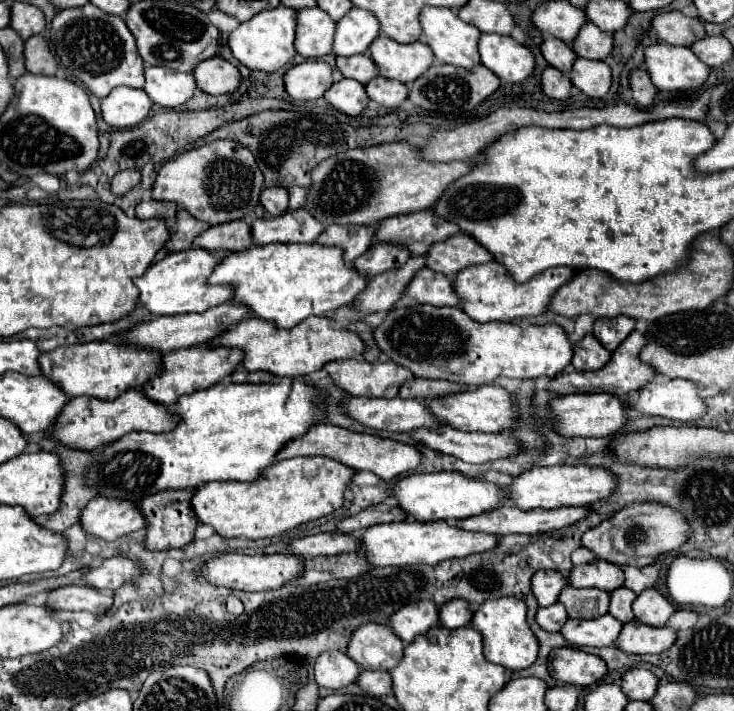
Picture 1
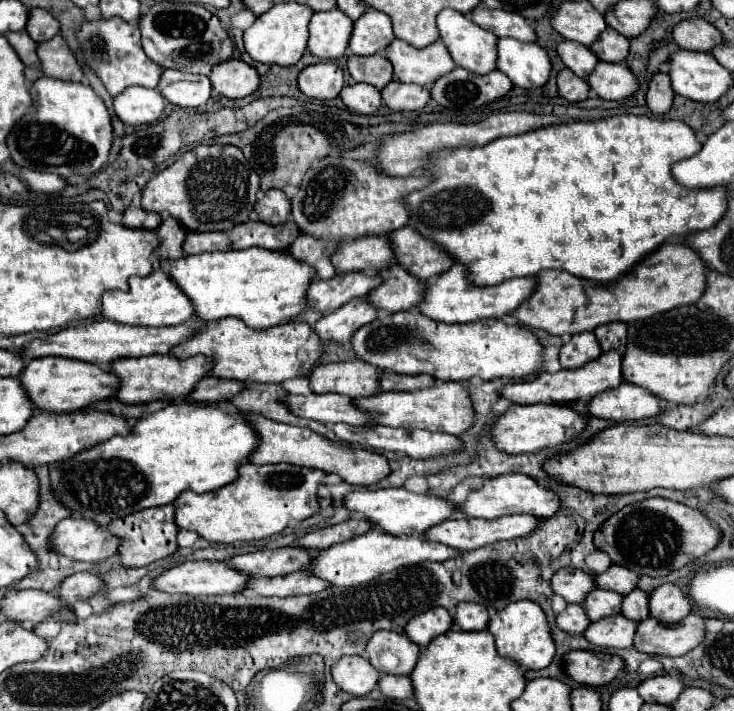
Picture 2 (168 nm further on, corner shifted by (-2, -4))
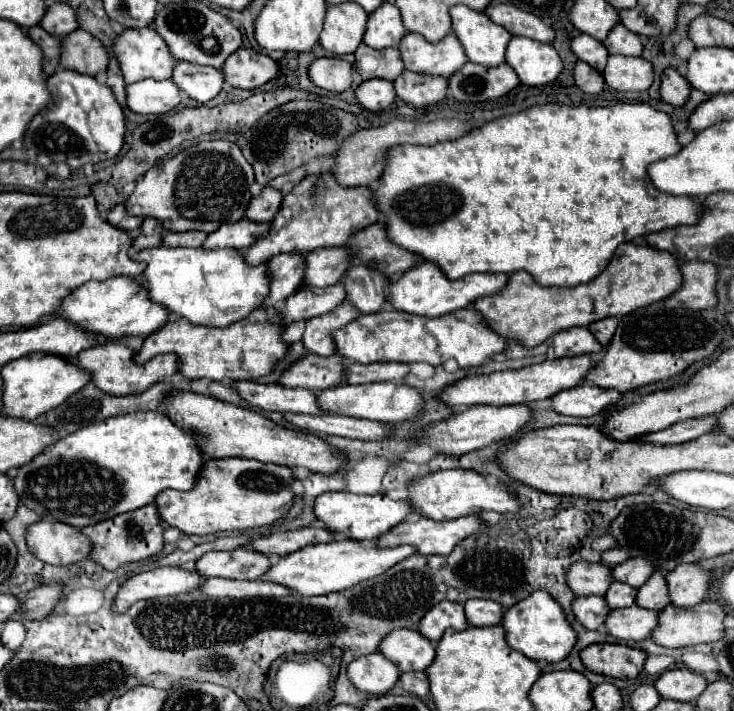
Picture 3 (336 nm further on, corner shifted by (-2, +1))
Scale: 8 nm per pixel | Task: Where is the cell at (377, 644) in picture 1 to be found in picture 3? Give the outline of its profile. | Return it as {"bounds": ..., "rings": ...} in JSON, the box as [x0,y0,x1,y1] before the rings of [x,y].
{"bounds":[379,630,435,672],"rings":[[[393,630],[379,644],[379,652],[391,658],[401,672],[425,670],[435,658],[435,646],[417,630]]]}

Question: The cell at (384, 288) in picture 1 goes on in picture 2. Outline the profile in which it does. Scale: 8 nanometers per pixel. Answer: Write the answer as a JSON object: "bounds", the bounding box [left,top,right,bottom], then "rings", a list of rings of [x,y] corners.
{"bounds":[313,299,377,345],"rings":[[[351,299],[347,305],[339,307],[337,311],[323,315],[315,325],[313,331],[319,335],[321,341],[335,341],[339,345],[345,345],[351,335],[371,323],[375,319],[377,311],[375,307],[371,307],[371,303],[367,303],[367,299]]]}

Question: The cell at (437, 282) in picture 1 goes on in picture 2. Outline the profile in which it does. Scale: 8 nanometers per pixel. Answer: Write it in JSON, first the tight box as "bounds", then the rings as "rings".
{"bounds":[367,265,425,313],"rings":[[[397,265],[381,269],[379,277],[383,279],[383,283],[367,295],[367,301],[371,305],[387,313],[397,313],[415,307],[415,297],[419,299],[419,287],[423,287],[425,281],[411,279],[411,275],[407,275],[407,271]]]}

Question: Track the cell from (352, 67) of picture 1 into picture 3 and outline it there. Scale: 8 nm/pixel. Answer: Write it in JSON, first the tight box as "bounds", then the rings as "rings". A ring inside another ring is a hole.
{"bounds":[355,44,403,82],"rings":[[[365,44],[359,46],[359,50],[355,50],[355,68],[361,74],[363,80],[371,80],[371,78],[383,78],[393,82],[401,72],[403,72],[403,60],[399,56],[397,48],[383,48],[383,50],[373,50]],[[363,56],[373,56],[377,58],[377,68],[373,72],[365,72],[361,68],[361,58]]]}

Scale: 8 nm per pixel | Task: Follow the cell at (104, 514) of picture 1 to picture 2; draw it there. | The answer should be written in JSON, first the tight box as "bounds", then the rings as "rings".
{"bounds":[49,519,119,563],"rings":[[[63,519],[51,533],[49,549],[69,557],[73,561],[99,563],[107,557],[115,555],[115,547],[119,547],[119,539],[107,535],[105,527],[91,523],[91,519]]]}

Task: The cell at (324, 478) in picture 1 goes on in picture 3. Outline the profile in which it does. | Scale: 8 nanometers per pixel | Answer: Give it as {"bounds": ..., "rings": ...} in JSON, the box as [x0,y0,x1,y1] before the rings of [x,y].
{"bounds":[155,458,297,534],"rings":[[[211,458],[205,464],[205,470],[193,490],[189,490],[189,492],[165,490],[163,494],[159,494],[155,498],[155,504],[159,508],[161,520],[179,528],[185,534],[215,534],[215,532],[225,532],[225,530],[253,530],[253,528],[269,526],[287,516],[287,512],[293,506],[295,494],[291,490],[291,484],[295,480],[297,478],[295,478],[293,470],[287,466],[265,464],[265,462],[249,460],[249,458],[221,458],[221,460]]]}

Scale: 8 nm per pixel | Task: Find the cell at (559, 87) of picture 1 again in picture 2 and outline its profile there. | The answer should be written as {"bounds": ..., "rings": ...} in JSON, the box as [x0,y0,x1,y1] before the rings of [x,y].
{"bounds":[557,67,591,101],"rings":[[[567,67],[557,75],[557,87],[559,87],[559,95],[569,101],[583,101],[589,97],[589,91],[591,91],[589,83],[585,79],[577,77]]]}

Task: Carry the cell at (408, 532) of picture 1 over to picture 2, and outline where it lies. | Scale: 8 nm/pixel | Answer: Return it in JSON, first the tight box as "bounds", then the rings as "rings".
{"bounds":[305,529,461,587],"rings":[[[371,529],[361,537],[355,537],[355,539],[337,543],[325,551],[319,551],[315,559],[311,559],[311,563],[305,567],[305,571],[327,581],[333,587],[355,587],[411,563],[445,561],[455,555],[461,555],[461,553],[455,549],[447,549],[445,545],[439,545],[439,543],[427,543],[423,537],[393,537],[379,529]]]}

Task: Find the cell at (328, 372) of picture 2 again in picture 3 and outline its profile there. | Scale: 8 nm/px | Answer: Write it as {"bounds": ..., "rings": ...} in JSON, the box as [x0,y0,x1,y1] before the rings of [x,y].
{"bounds":[279,354,347,392],"rings":[[[309,354],[295,362],[279,380],[283,386],[291,388],[309,388],[313,392],[335,388],[339,384],[347,382],[347,366],[345,358],[339,358],[339,354],[333,354],[329,358]]]}

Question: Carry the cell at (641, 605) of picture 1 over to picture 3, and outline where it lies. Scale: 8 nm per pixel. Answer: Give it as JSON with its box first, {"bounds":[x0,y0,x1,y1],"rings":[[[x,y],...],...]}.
{"bounds":[665,564,709,608],"rings":[[[679,564],[665,578],[671,604],[679,608],[691,608],[699,604],[709,588],[709,574],[697,564]]]}

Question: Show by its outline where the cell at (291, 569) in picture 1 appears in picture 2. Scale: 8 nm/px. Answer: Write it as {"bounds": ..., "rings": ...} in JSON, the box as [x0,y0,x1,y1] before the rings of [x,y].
{"bounds":[153,561,247,595],"rings":[[[187,561],[181,563],[177,567],[171,567],[167,571],[163,571],[159,577],[153,579],[153,587],[157,591],[163,593],[171,593],[171,595],[225,595],[225,593],[237,593],[243,591],[243,583],[247,583],[247,575],[235,575],[235,571],[231,571],[231,567],[223,567],[223,561]]]}

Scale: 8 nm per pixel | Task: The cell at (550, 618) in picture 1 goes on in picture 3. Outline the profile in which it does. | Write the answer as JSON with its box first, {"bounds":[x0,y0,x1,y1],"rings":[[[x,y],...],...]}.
{"bounds":[573,596,611,630],"rings":[[[585,596],[585,598],[575,598],[573,606],[573,614],[577,618],[577,622],[581,622],[587,630],[597,630],[599,626],[603,626],[607,614],[611,612],[609,606],[605,604],[603,596]]]}

